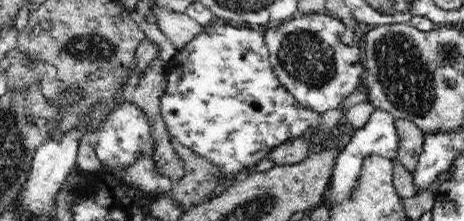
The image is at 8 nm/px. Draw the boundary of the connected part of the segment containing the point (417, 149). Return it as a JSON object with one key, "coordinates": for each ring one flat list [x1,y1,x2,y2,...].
{"coordinates":[[395,119,395,128,399,134,397,158,407,171,413,172,423,149,425,133,419,126,404,119]]}

